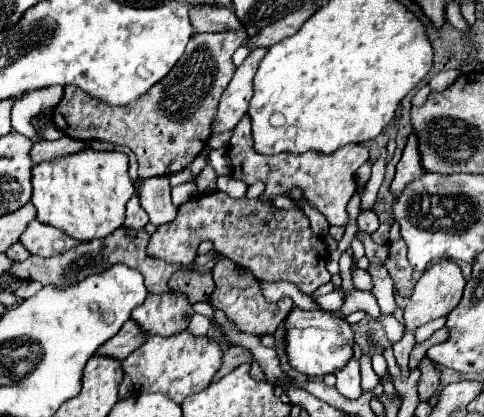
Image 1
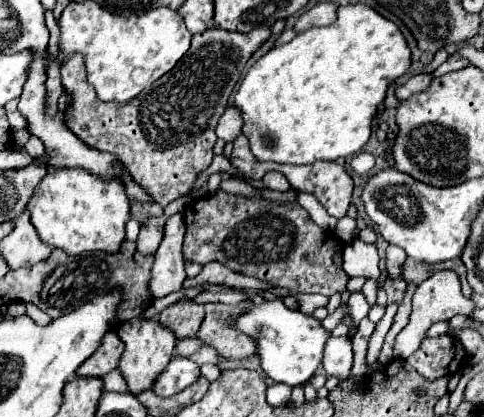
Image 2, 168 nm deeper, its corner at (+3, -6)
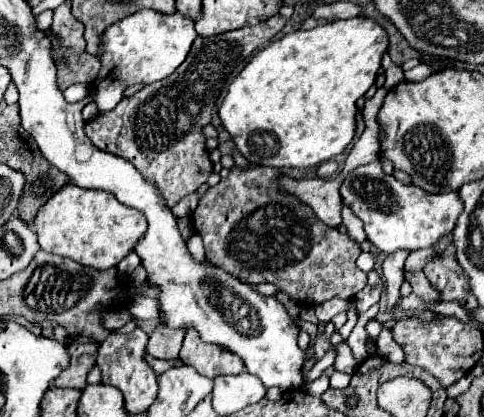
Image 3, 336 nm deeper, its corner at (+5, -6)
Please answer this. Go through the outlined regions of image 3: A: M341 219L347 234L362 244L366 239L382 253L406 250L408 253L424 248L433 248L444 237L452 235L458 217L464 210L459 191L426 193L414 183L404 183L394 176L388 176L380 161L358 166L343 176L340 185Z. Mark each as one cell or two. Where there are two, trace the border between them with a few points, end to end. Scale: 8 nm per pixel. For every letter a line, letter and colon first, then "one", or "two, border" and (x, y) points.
A: two, border (342, 202), (362, 222), (362, 228), (367, 238)

